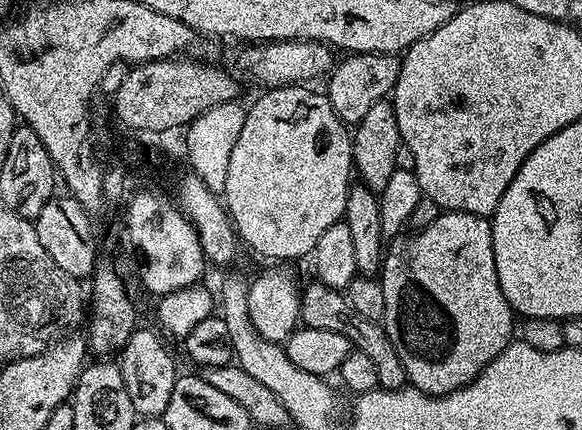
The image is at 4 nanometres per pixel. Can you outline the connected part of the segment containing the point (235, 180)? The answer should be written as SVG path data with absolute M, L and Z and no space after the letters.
M284 85L266 90L263 98L248 108L245 127L229 159L229 176L222 196L238 234L255 253L287 263L294 257L314 254L317 239L343 220L345 199L353 184L353 133L329 103L326 92L314 93L303 85Z

